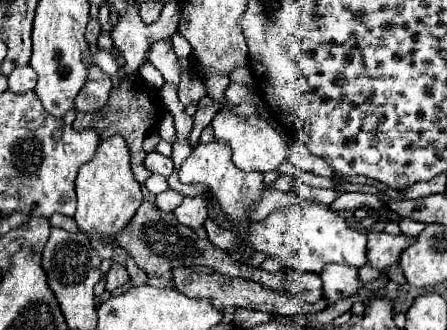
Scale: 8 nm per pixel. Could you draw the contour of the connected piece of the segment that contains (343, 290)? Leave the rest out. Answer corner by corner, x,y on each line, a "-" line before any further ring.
329,265
321,273
323,287
325,287
325,299
327,305
335,305
341,297
353,297
361,289
367,287
367,283
361,283
357,269
345,267
345,265

